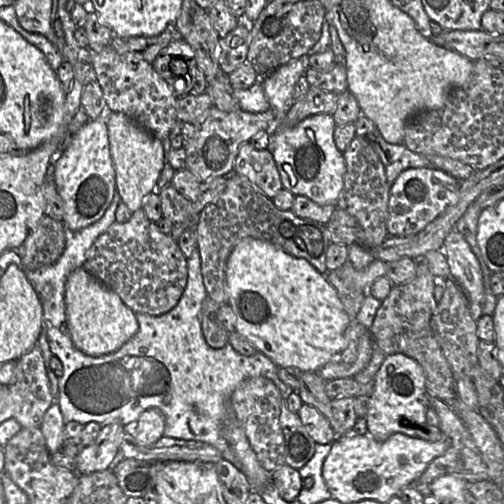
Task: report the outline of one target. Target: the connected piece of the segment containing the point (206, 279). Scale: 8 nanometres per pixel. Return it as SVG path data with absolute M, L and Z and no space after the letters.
M244 176L227 177L225 190L202 210L195 227L203 283L212 300L220 305L228 304L227 261L234 247L245 238L269 242L293 257L307 260L322 274L328 271L326 253L332 242L324 224L302 219L292 210L278 209L272 199Z

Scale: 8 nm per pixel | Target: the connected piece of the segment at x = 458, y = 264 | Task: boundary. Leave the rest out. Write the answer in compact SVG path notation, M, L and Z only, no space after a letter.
M455 228L444 241L443 254L446 255L453 280L466 293L472 317L477 321L482 316L485 295L483 273L477 257Z

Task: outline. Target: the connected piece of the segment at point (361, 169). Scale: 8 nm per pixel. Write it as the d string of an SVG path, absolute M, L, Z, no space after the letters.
M355 136L344 152L346 173L336 207L356 218L359 224L359 243L368 249L381 245L388 237L388 203L390 186L385 166L379 154L364 138Z

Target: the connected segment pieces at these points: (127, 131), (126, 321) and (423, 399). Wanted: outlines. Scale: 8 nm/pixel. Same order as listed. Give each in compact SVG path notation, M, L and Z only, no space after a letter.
M112 112L107 121L110 155L115 169L116 192L134 213L153 192L165 160L163 142L121 112Z
M84 267L75 269L66 281L66 315L73 344L81 352L92 357L117 351L139 329L136 313Z
M400 353L387 355L375 374L368 397L366 435L378 441L384 441L395 433L419 436L419 427L427 421L428 396L425 373L416 360Z

